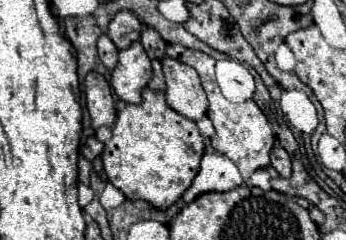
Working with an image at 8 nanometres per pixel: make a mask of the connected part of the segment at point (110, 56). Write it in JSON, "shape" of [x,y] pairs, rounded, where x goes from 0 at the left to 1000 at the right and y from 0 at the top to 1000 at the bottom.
{"shape":[[[298,142],[280,175],[280,217],[286,217],[286,250],[298,258],[303,283],[327,292],[332,267],[338,267],[338,233],[344,233],[344,208],[332,200],[332,183],[321,175],[321,158],[309,142]]]}

